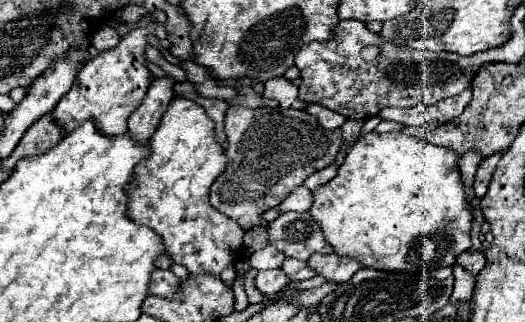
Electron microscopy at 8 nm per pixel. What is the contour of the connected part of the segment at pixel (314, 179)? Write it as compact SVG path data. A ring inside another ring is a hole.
M329 165L329 167L325 167L325 169L321 169L321 171L313 173L313 175L309 175L309 179L303 183L303 187L307 187L309 191L315 191L317 187L329 183L335 177L335 173L337 173L337 167Z

